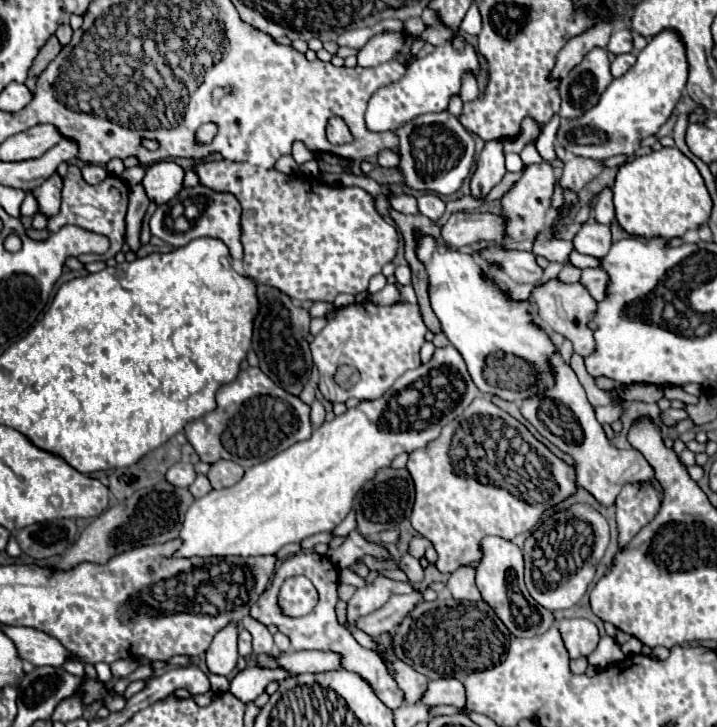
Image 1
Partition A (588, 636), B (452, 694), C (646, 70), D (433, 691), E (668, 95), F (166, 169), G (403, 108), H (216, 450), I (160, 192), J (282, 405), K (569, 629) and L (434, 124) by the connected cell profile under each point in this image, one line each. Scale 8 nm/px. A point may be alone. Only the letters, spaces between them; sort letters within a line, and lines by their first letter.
A K
B D
C E
F I
G
H J
L

